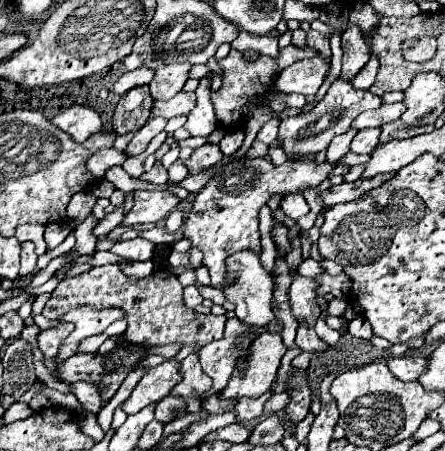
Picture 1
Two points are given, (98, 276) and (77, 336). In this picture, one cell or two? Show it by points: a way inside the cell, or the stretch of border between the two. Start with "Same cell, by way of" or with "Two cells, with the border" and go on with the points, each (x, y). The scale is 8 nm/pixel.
Two cells, with the border (59, 320), (59, 317), (62, 317), (65, 313), (78, 309), (83, 305), (95, 306), (97, 309), (115, 306), (125, 310), (126, 318)

